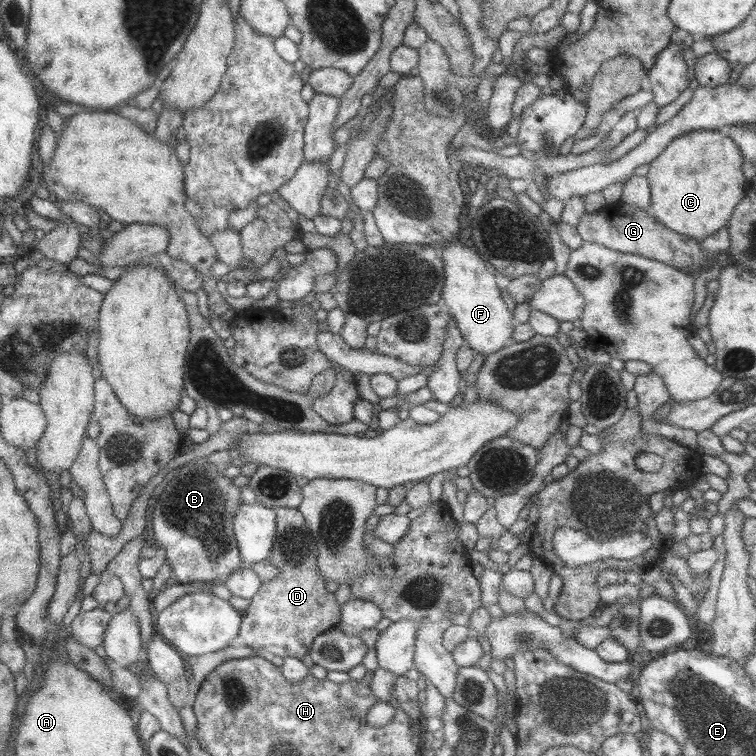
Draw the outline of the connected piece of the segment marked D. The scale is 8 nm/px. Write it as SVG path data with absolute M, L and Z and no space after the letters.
M276 507L273 510L276 514L276 535L267 561L276 566L280 573L274 579L263 582L258 592L250 599L248 608L242 612L239 635L244 639L244 646L256 650L256 655L259 657L290 656L302 659L309 653L314 638L339 627L341 608L334 593L326 589L324 577L318 571L316 543L313 534L306 526L305 518L297 508Z

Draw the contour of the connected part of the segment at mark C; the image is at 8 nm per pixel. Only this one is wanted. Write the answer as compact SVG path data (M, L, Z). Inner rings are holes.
M700 130L674 138L650 163L645 177L651 190L648 214L684 237L701 241L727 226L750 182L742 173L744 158L724 131Z

